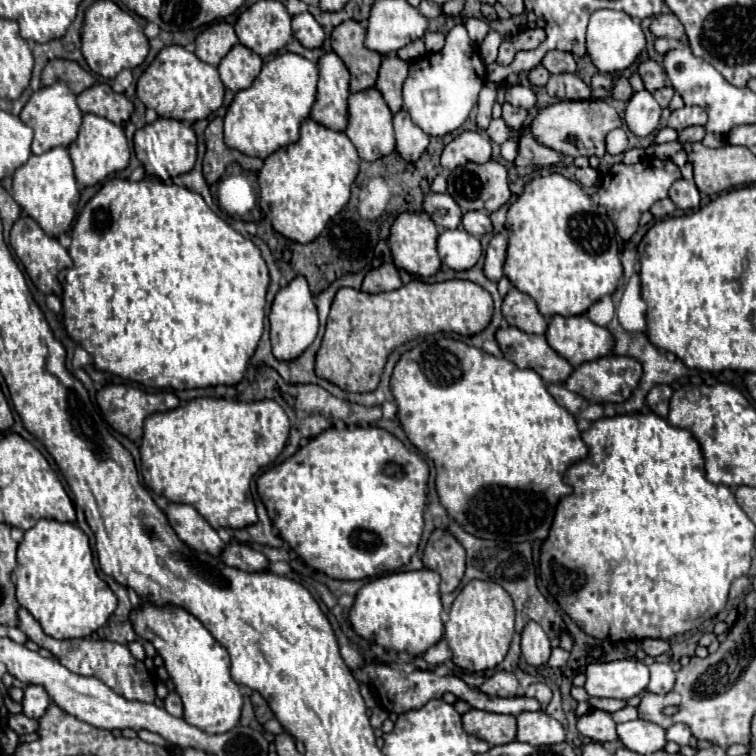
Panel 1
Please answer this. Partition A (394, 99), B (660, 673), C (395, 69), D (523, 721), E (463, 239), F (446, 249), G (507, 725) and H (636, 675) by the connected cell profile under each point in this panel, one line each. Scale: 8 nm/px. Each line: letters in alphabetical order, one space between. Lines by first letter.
A C
B
D
E F
G
H

